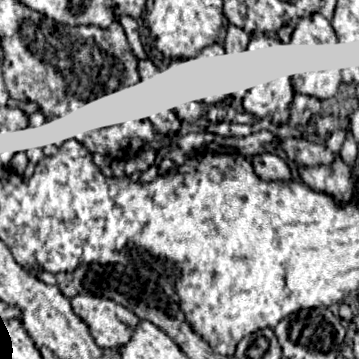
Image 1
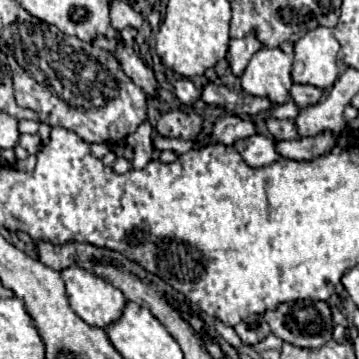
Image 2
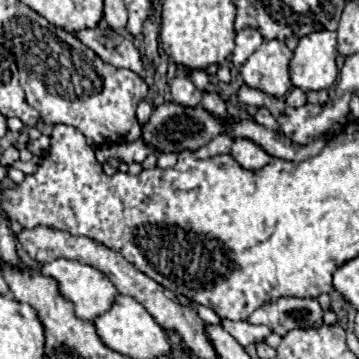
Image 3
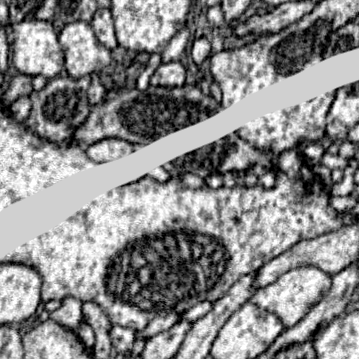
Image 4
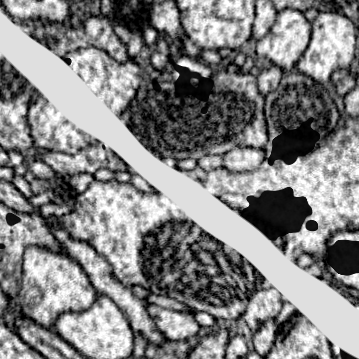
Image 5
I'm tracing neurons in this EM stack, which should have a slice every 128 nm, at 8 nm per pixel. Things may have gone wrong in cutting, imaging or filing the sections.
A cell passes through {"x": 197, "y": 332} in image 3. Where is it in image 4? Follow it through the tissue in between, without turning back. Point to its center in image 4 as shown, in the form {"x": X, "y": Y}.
{"x": 332, "y": 252}

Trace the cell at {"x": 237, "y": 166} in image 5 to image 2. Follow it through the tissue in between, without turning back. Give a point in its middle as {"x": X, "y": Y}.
{"x": 258, "y": 152}

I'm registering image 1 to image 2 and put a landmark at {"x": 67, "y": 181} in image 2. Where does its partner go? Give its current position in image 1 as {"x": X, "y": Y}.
{"x": 69, "y": 193}

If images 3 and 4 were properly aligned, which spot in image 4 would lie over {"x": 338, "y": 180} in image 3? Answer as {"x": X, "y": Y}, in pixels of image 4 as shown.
{"x": 12, "y": 164}

